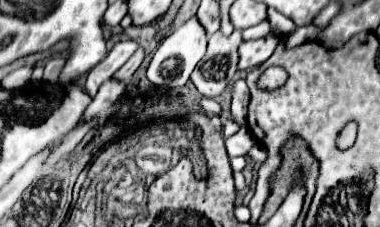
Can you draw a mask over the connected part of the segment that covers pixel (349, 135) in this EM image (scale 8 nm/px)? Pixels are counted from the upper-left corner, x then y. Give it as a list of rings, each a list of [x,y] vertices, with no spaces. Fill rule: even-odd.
[[[351,123],[341,131],[341,149],[347,149],[355,143],[355,135],[357,135],[357,127]]]

